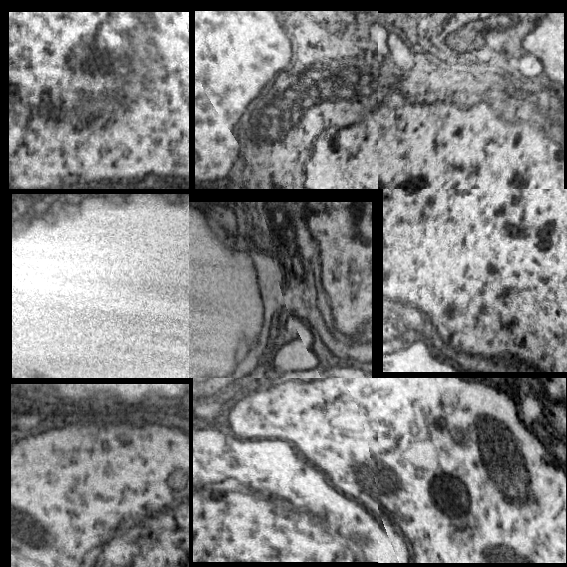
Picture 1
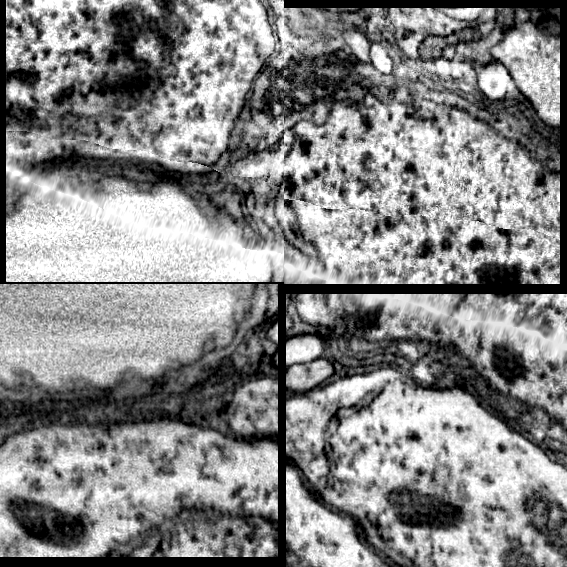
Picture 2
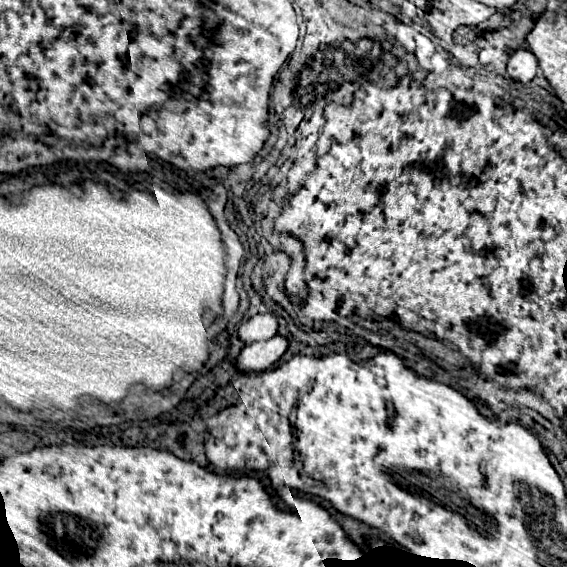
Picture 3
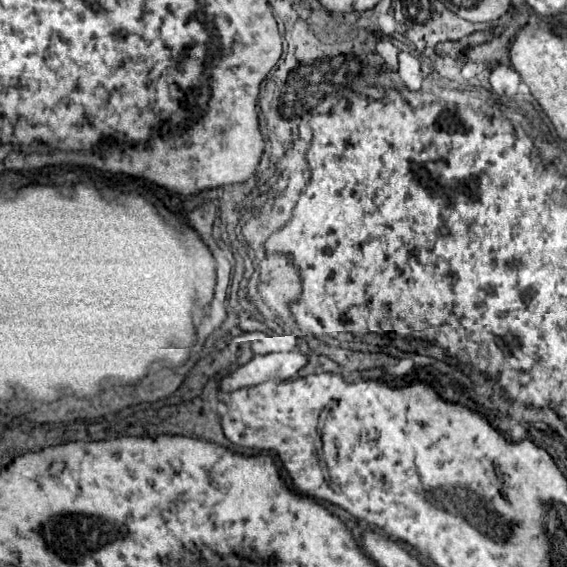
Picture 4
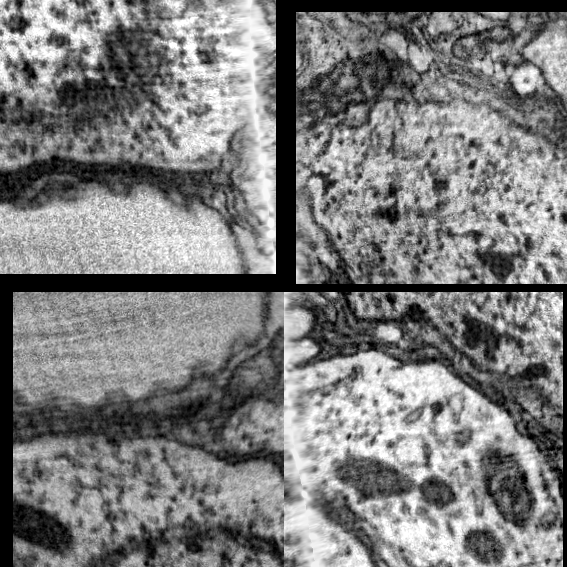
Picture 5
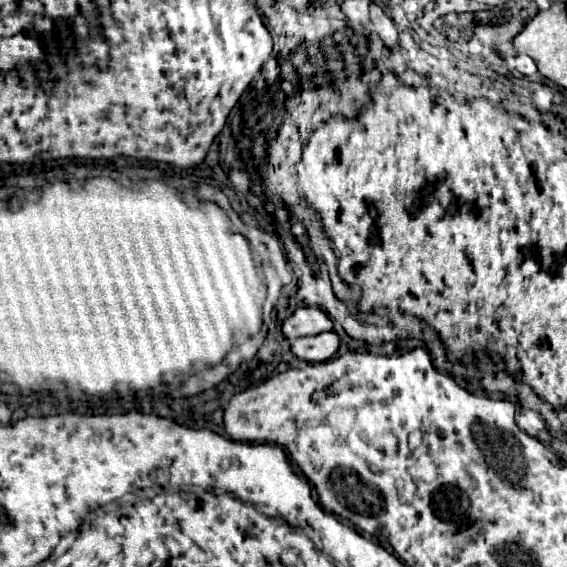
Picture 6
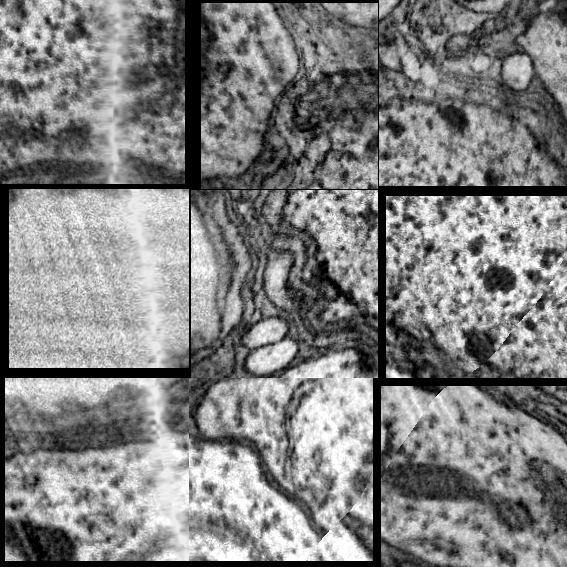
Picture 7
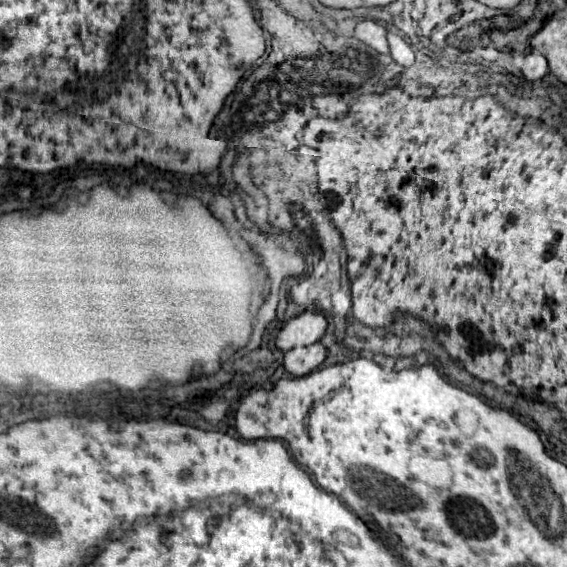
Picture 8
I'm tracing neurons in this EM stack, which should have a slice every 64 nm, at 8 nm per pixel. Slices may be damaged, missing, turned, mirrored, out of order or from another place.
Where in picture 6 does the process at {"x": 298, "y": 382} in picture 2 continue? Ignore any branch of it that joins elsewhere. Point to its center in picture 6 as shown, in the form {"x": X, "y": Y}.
{"x": 311, "y": 349}

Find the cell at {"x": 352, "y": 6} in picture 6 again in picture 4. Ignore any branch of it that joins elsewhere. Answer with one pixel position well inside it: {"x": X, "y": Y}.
{"x": 385, "y": 49}

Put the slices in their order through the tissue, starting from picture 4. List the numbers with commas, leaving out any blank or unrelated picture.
4, 3, 7, 2, 5, 8, 1, 6

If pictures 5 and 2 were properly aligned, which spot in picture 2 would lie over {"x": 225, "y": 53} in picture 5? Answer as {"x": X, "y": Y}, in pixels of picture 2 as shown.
{"x": 219, "y": 36}

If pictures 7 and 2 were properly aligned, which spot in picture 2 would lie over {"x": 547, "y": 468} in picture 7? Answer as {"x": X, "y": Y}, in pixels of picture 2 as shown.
{"x": 550, "y": 508}

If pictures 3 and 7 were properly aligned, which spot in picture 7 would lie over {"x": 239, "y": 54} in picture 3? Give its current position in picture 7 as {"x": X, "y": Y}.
{"x": 243, "y": 76}

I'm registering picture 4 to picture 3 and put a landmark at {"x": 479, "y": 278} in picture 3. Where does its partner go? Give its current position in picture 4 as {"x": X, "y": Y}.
{"x": 478, "y": 295}

